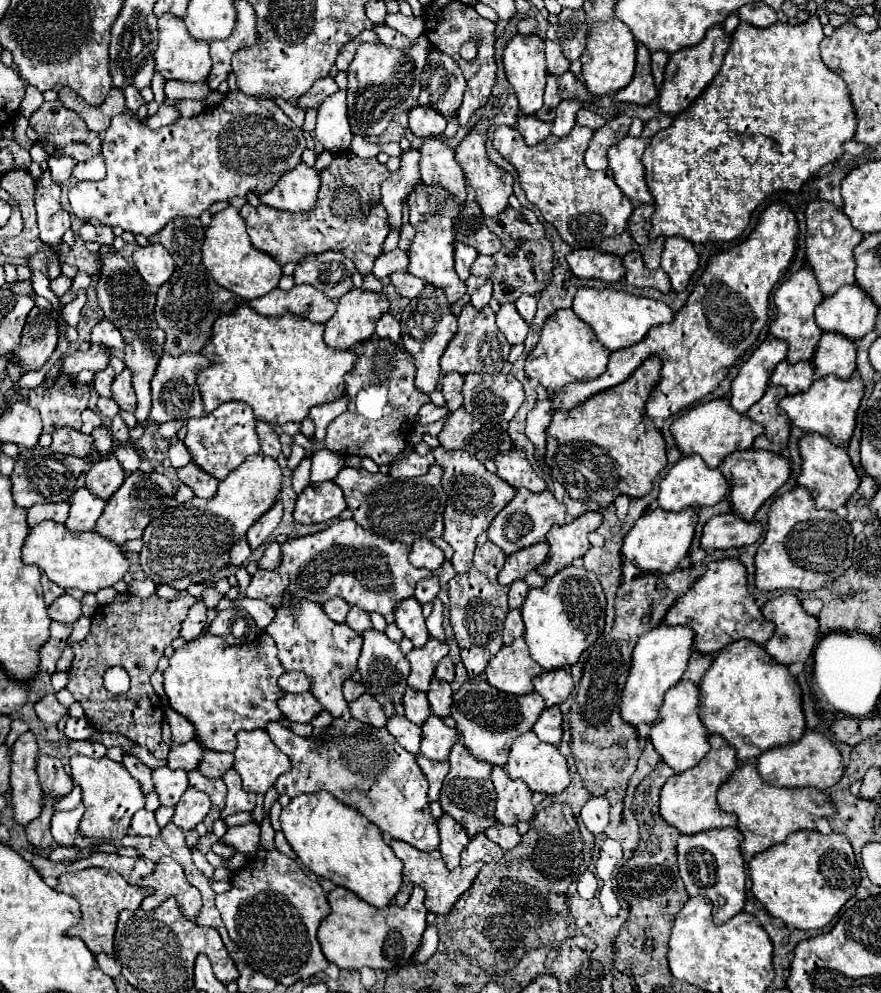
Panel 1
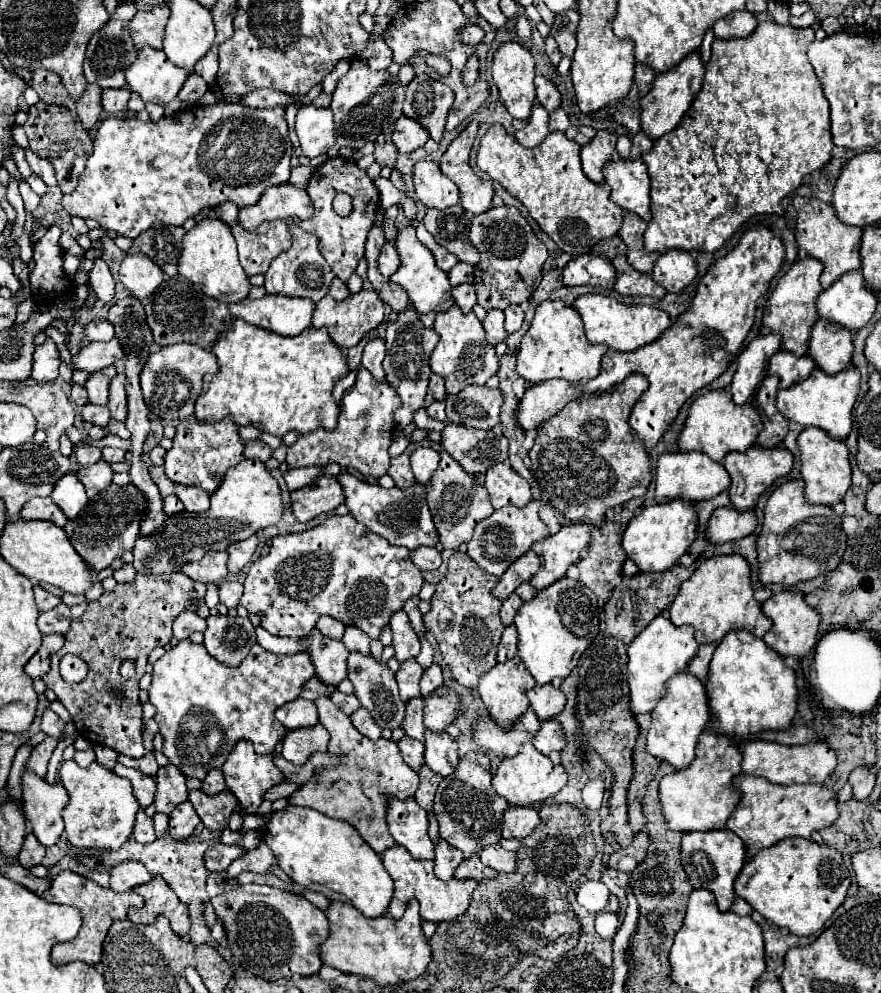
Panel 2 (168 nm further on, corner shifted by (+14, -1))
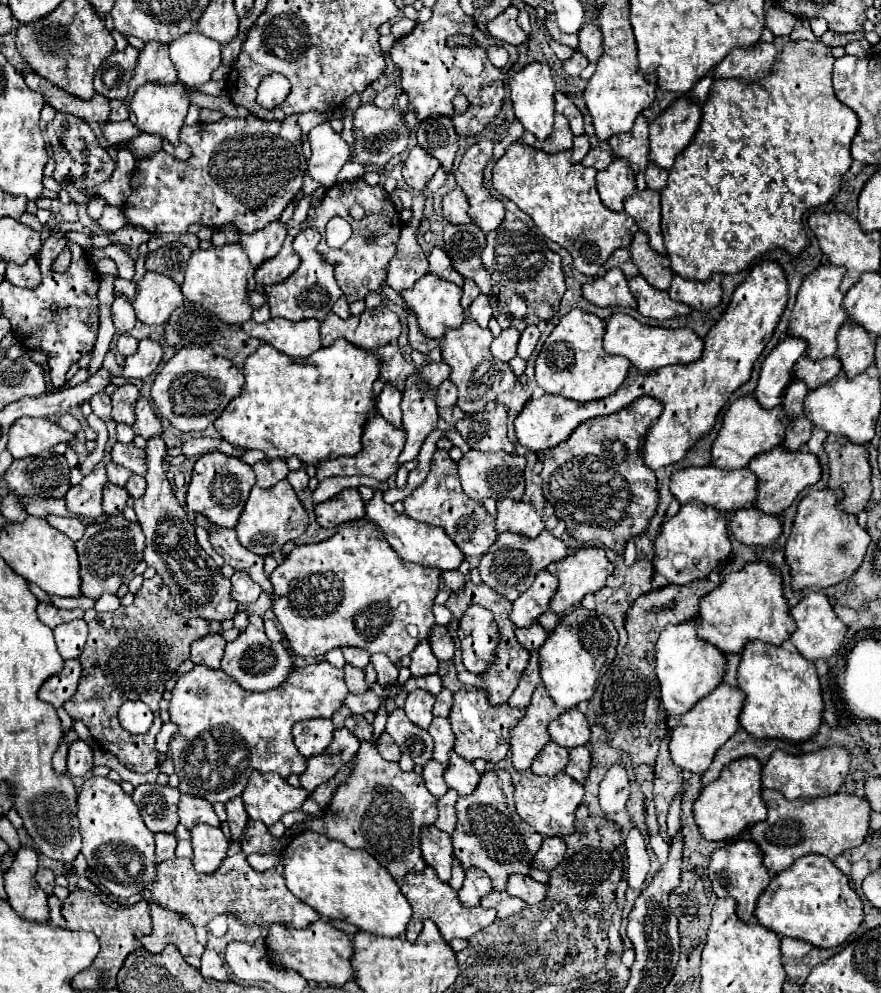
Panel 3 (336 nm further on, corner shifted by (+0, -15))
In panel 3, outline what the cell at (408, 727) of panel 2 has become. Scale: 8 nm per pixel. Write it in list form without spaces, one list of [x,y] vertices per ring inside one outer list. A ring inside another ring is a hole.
[[[440,716],[434,718],[428,732],[434,738],[434,760],[438,760],[440,764],[448,764],[450,752],[454,750],[454,740],[456,740],[448,718],[440,718]]]

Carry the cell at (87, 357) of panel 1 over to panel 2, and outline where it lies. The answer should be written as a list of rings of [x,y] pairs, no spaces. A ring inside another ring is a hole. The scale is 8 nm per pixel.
[[[118,340],[110,342],[90,342],[78,354],[72,356],[72,368],[84,372],[98,372],[106,366],[112,366],[116,360],[124,356]]]

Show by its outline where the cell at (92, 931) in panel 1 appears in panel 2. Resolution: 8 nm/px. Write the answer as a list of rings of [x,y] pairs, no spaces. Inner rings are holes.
[[[60,872],[52,878],[50,888],[42,894],[44,900],[48,902],[56,902],[56,904],[70,904],[74,908],[78,908],[82,912],[82,928],[78,932],[78,936],[74,940],[56,944],[52,948],[52,962],[62,964],[62,962],[72,962],[72,960],[80,960],[86,964],[96,964],[102,956],[102,942],[108,934],[108,928],[114,920],[124,920],[126,912],[130,906],[142,906],[142,896],[134,894],[132,890],[128,892],[114,892],[112,888],[104,888],[76,872]]]

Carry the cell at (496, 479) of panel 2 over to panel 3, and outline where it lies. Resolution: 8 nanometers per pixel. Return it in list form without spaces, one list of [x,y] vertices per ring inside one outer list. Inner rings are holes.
[[[508,498],[498,500],[496,532],[514,532],[526,538],[536,538],[544,530],[542,516],[530,502],[514,502]]]

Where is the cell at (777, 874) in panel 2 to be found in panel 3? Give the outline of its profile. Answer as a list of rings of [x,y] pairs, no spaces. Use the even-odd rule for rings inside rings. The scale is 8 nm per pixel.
[[[802,856],[792,868],[772,878],[758,900],[754,916],[760,926],[778,936],[798,938],[818,948],[832,948],[840,946],[852,932],[856,932],[862,924],[864,912],[850,878],[842,874],[832,860],[824,856]]]

